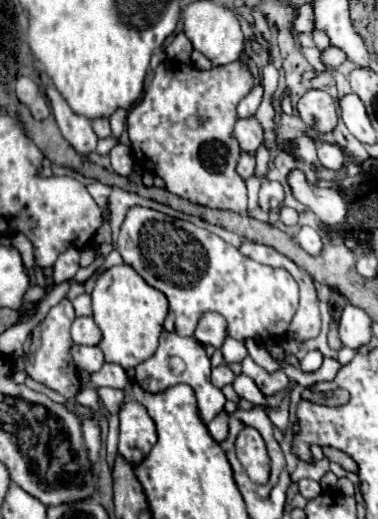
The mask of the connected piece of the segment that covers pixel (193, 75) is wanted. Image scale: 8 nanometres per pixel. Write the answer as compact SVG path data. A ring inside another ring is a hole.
M164 60L154 70L154 80L144 92L144 98L136 104L136 108L128 112L128 134L136 162L160 176L166 182L166 188L180 198L208 208L226 208L240 214L246 212L246 182L236 172L236 164L240 160L240 144L236 144L236 136L232 132L238 118L236 106L252 86L254 76L250 68L240 60L206 72L182 62ZM190 116L198 116L198 128L186 126L186 120Z

